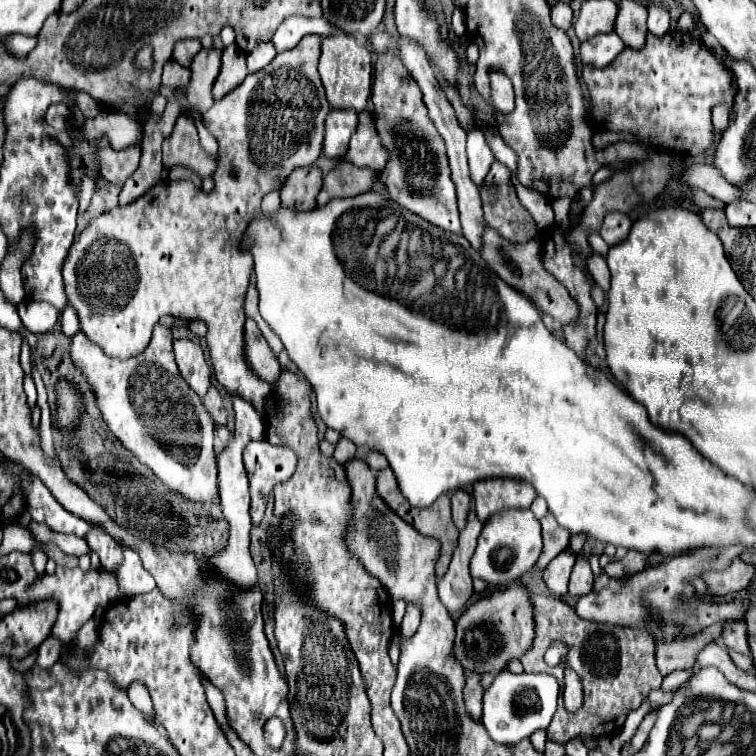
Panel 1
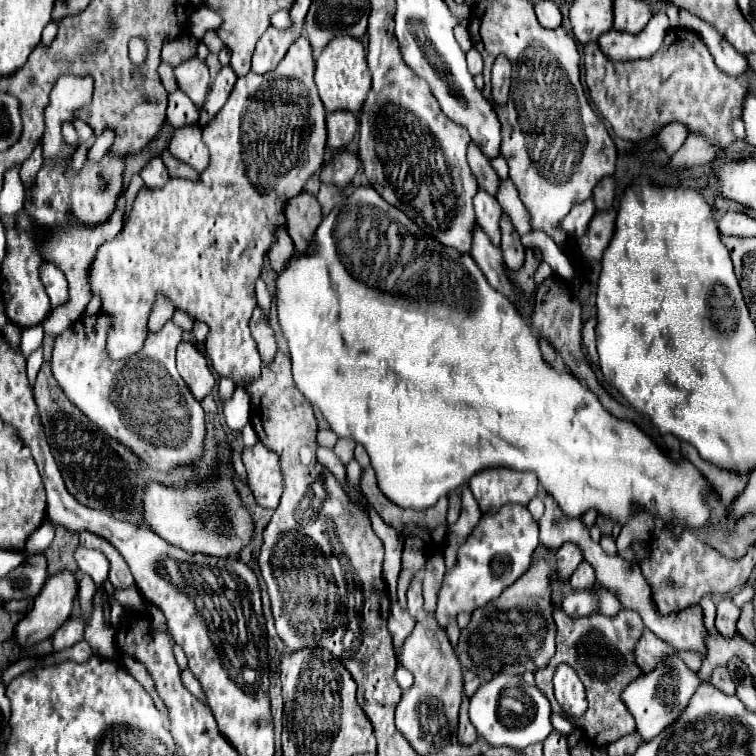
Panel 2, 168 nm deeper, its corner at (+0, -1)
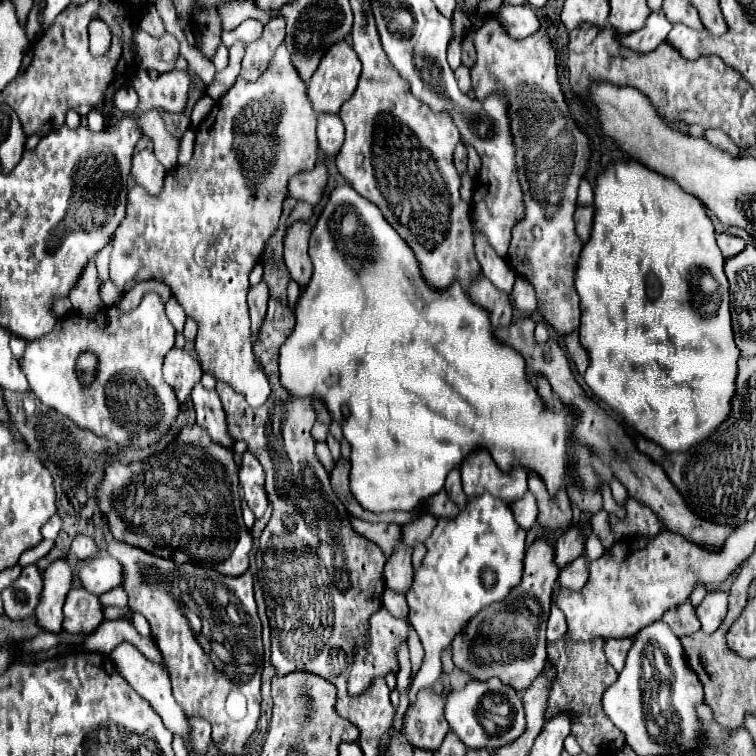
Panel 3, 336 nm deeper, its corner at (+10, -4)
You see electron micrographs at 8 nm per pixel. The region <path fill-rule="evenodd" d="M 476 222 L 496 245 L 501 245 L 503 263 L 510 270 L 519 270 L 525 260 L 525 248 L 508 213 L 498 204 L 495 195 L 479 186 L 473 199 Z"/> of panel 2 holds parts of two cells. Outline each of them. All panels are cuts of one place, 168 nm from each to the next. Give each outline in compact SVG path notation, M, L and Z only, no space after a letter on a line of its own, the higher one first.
M479 186L473 199L473 207L476 215L476 222L486 231L486 235L496 245L501 245L501 232L499 220L503 208L498 204L495 195L486 192L484 187Z
M502 211L499 225L503 263L510 270L519 270L525 260L525 248L520 242L519 232L514 229L512 220L508 217L507 212Z

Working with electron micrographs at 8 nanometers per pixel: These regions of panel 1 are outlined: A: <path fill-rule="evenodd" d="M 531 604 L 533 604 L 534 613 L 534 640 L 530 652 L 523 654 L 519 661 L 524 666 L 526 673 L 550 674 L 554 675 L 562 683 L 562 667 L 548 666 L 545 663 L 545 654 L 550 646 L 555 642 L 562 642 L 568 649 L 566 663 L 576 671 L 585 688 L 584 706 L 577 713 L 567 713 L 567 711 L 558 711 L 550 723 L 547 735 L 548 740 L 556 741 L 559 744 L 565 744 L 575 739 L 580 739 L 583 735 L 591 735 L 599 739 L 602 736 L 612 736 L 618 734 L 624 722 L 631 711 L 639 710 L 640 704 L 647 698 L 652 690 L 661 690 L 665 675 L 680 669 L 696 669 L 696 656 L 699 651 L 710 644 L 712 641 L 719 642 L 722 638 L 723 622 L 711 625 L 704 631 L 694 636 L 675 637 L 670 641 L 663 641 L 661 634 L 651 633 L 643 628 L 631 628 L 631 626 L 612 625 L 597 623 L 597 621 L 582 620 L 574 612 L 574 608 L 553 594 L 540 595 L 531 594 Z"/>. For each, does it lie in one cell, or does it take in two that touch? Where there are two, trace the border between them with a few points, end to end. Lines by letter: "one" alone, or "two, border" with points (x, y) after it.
A: two, border (655, 635), (655, 665), (663, 676)

